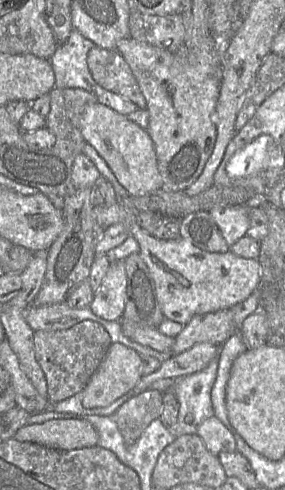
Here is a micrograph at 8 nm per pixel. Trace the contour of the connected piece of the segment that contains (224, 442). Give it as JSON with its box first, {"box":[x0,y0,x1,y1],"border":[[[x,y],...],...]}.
{"box":[197,415,237,456],"border":[[[215,415],[200,423],[197,434],[213,455],[218,456],[222,452],[237,451],[233,434]]]}

